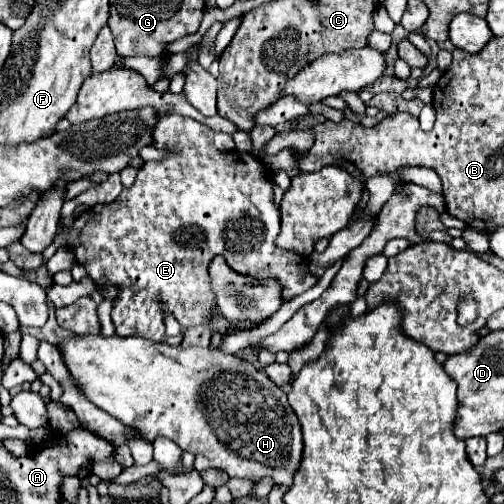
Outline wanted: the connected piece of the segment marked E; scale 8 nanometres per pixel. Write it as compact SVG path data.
M179 114L159 118L153 132L153 146L165 146L177 150L177 154L163 162L145 162L131 188L123 190L111 204L97 204L91 210L87 208L81 212L67 234L67 246L75 252L77 264L87 270L87 276L97 286L113 284L121 288L121 296L111 312L118 336L139 336L162 342L165 340L165 314L173 314L183 328L205 324L219 330L219 334L253 330L255 324L251 322L239 322L233 326L221 316L209 278L209 264L215 256L223 256L239 274L277 280L283 300L291 300L295 294L317 284L319 278L311 274L305 256L281 250L275 244L279 234L279 210L273 206L273 182L267 178L269 172L261 160L237 150L219 152L213 144L213 130L209 126Z

